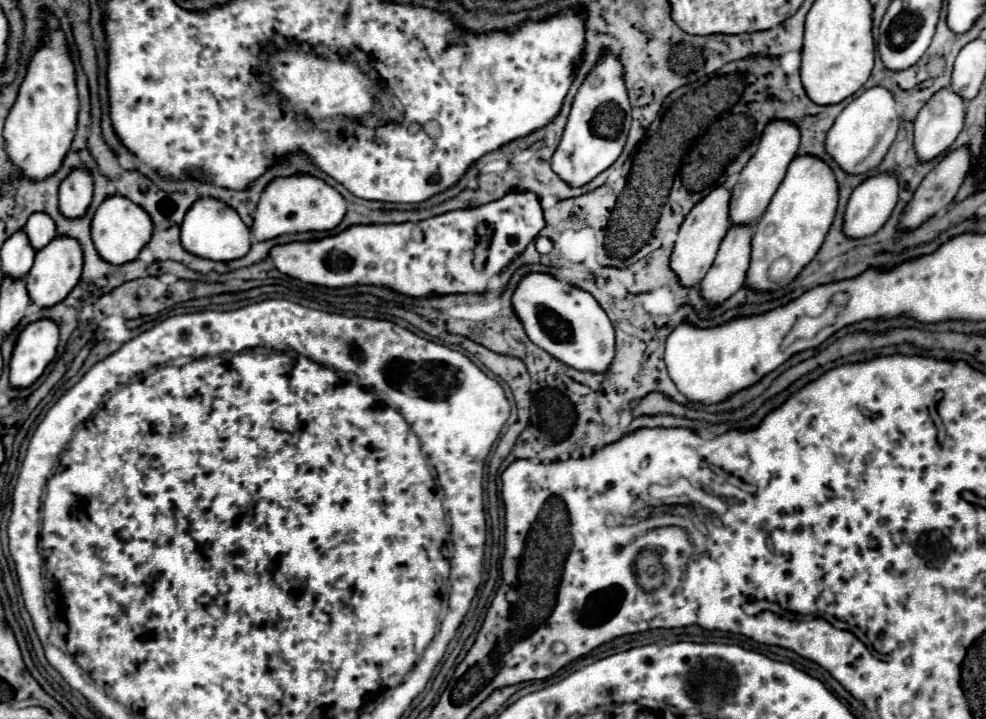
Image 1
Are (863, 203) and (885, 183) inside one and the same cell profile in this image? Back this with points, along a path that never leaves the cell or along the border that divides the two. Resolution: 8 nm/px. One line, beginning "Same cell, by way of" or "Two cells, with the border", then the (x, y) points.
Same cell, by way of (869, 188)

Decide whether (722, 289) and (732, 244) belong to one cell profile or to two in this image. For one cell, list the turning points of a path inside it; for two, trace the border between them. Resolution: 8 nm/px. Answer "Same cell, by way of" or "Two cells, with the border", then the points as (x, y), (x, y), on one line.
Same cell, by way of (726, 266)

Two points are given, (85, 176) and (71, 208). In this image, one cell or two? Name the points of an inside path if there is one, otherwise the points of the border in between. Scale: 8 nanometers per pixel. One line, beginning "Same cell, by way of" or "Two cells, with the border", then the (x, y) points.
Same cell, by way of (82, 195)

